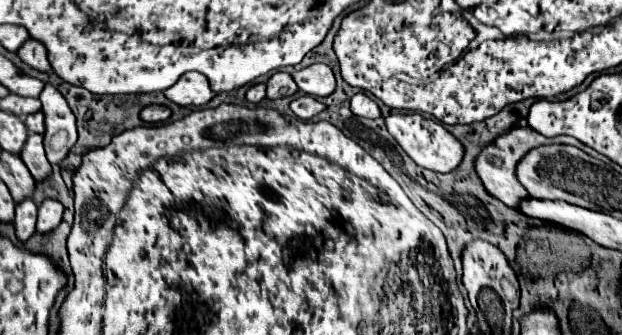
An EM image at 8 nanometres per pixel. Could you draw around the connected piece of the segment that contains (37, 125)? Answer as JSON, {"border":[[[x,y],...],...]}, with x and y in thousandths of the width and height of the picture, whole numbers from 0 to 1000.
{"border":[[[58,334],[58,340],[48,340],[42,358],[39,358],[42,382],[51,394],[51,400],[71,400],[71,340],[68,334]]]}

